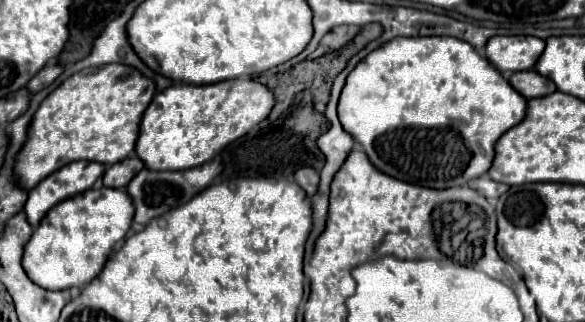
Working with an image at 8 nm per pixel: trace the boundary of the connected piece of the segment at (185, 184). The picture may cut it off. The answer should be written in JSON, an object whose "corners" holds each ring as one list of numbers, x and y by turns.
{"corners":[[218,160,196,166,196,168,188,168,188,170,178,170,178,172,156,172,156,170,148,170,144,168,142,172,138,172,134,176,134,180,128,184,128,194,132,196,132,202,136,206,136,216,134,220,138,224,148,224,152,218,162,216,186,202,190,202,200,190,208,188,214,178,222,172,222,164]]}

